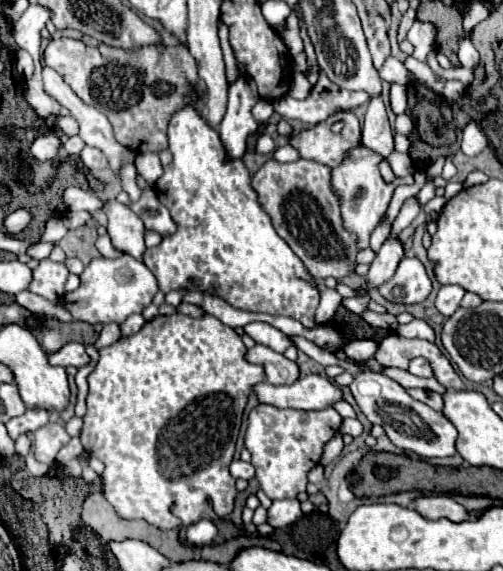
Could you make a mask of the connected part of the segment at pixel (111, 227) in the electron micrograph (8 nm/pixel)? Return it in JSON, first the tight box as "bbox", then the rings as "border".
{"bbox":[105,198,145,258],"border":[[[115,198],[105,202],[105,212],[109,218],[107,232],[117,250],[131,254],[133,258],[143,258],[145,242],[143,242],[143,220],[129,208],[129,204],[121,204]]]}

